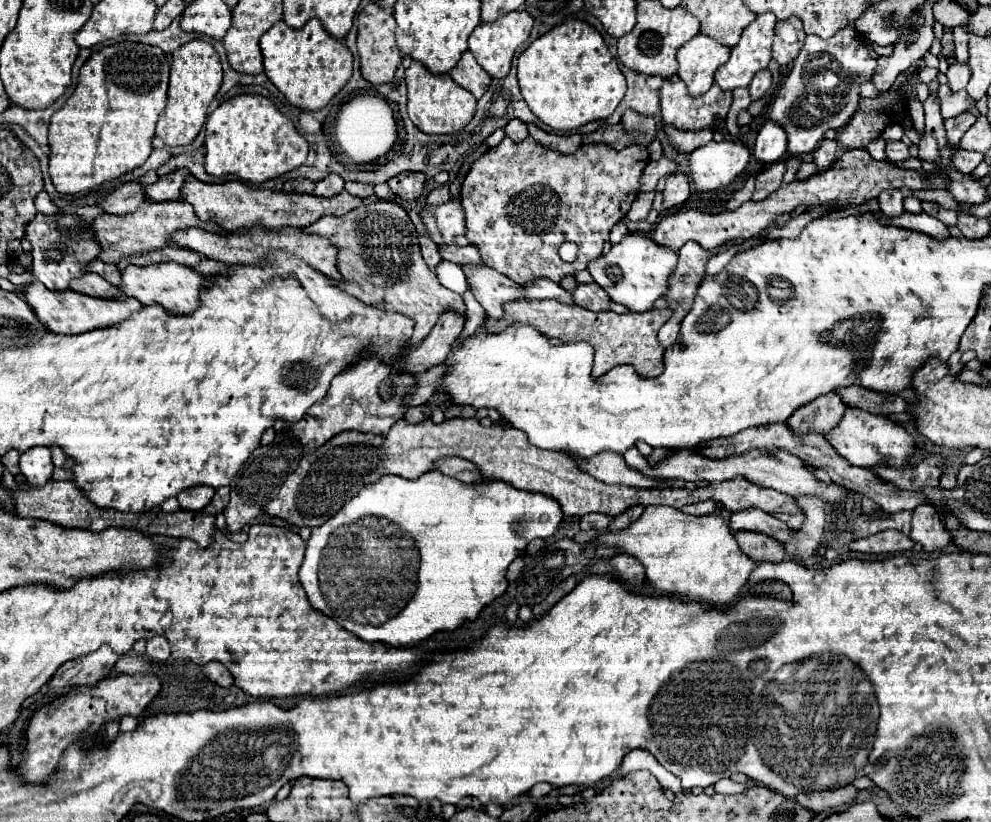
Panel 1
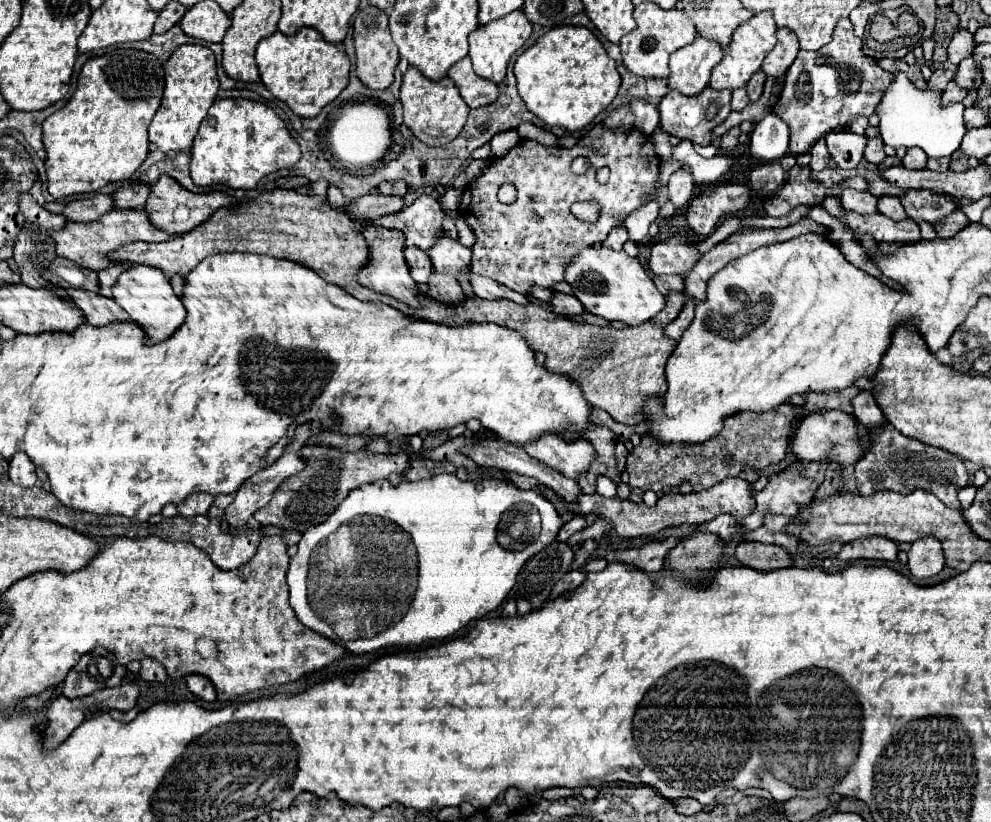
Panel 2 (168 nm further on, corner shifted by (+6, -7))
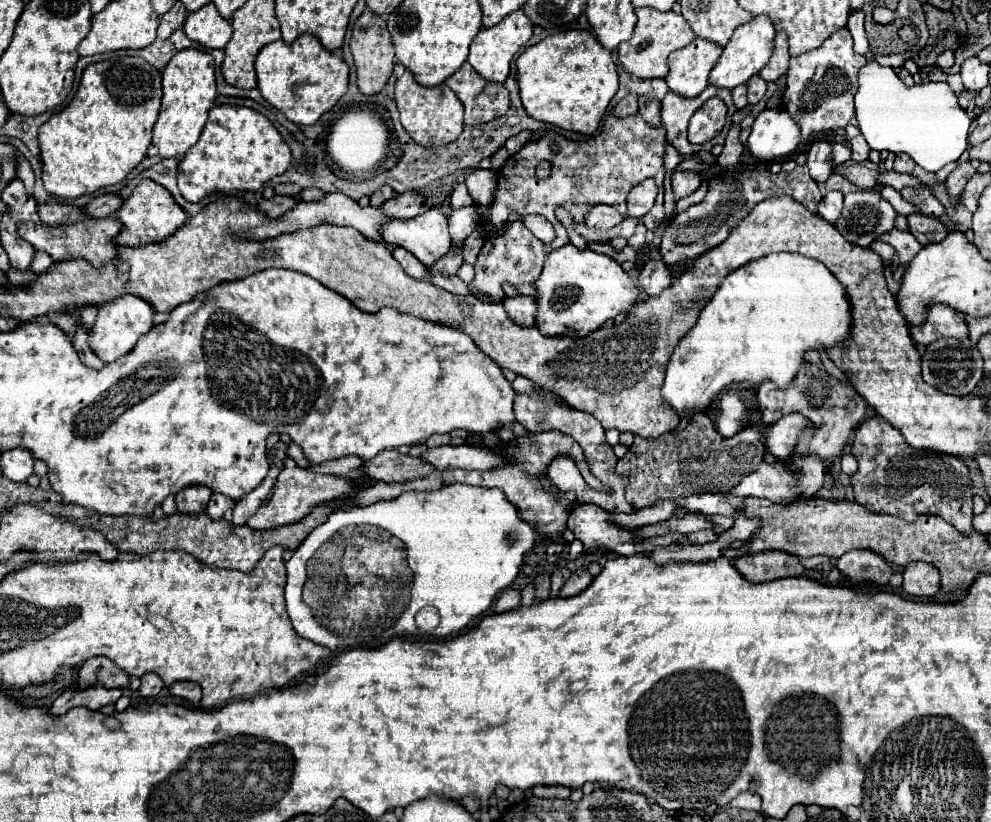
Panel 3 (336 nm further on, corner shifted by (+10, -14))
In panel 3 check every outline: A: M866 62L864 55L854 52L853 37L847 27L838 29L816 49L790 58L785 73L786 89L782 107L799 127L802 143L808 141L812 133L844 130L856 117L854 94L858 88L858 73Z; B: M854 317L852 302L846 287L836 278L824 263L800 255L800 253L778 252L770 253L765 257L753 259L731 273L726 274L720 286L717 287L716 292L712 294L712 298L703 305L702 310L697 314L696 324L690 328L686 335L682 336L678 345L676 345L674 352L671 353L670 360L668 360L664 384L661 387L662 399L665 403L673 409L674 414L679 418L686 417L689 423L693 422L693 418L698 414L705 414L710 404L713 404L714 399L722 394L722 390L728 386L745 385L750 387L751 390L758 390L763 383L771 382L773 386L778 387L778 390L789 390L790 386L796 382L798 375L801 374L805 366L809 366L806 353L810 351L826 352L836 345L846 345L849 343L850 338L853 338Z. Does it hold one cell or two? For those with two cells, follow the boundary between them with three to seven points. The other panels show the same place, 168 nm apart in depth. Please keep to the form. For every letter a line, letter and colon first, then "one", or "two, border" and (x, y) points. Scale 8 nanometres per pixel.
A: one
B: one

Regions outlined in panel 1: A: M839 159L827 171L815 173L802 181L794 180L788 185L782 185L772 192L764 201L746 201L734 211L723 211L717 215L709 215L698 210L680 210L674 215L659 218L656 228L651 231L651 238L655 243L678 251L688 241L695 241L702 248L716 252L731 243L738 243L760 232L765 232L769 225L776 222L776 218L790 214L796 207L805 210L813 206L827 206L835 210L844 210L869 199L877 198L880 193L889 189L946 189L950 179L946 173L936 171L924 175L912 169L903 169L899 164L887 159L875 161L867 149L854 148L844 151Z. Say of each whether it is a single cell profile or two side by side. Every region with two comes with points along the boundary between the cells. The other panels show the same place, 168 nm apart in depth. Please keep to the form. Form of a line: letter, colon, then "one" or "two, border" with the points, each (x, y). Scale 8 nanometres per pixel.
A: one

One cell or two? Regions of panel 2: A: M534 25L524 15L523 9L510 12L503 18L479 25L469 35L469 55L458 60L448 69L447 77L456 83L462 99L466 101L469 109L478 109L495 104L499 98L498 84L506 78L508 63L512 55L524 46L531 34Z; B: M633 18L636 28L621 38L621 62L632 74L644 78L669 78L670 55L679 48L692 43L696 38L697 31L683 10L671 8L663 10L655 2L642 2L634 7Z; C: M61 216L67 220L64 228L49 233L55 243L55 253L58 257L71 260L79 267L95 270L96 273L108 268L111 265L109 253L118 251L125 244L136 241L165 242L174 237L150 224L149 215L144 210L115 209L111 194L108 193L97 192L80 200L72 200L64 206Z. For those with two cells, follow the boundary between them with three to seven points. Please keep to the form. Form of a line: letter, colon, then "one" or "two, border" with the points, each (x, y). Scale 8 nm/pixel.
A: two, border (469, 55), (473, 69), (481, 77), (489, 79), (496, 85)
B: one
C: two, border (114, 209), (112, 208), (90, 221), (67, 221)

